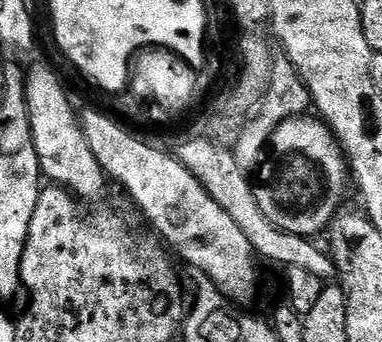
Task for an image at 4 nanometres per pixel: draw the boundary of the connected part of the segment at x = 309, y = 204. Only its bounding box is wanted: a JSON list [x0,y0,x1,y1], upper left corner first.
[254,117,349,239]

